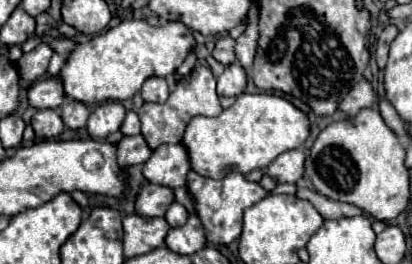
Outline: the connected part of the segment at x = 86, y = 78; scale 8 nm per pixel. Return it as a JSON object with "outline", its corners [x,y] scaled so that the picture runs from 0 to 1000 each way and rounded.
{"outline":[[[294,80],[284,102],[197,155],[187,186],[167,201],[167,223],[143,277],[148,292],[85,307],[70,337],[70,390],[90,413],[138,413],[163,367],[211,398],[318,375],[367,284],[405,292],[425,277],[425,261],[449,231],[473,170],[478,155],[449,87],[405,80],[400,95],[367,102],[352,80]]]}

